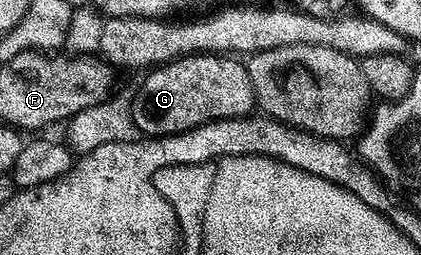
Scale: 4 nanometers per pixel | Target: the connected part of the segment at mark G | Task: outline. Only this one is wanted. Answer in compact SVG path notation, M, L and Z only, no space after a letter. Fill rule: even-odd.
M193 53L156 65L152 73L139 86L135 99L129 103L131 119L140 135L160 138L166 134L180 134L206 122L222 118L246 118L256 109L253 80L249 80L246 65L238 57L222 53Z

